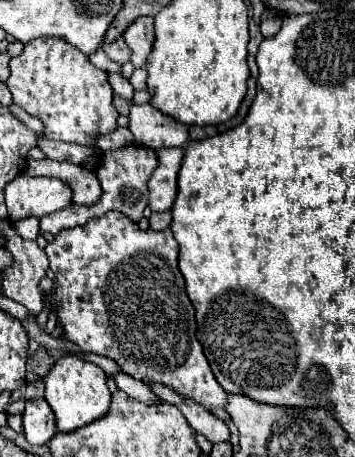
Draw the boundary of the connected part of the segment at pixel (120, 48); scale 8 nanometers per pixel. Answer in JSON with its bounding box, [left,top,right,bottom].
[102,37,132,65]

